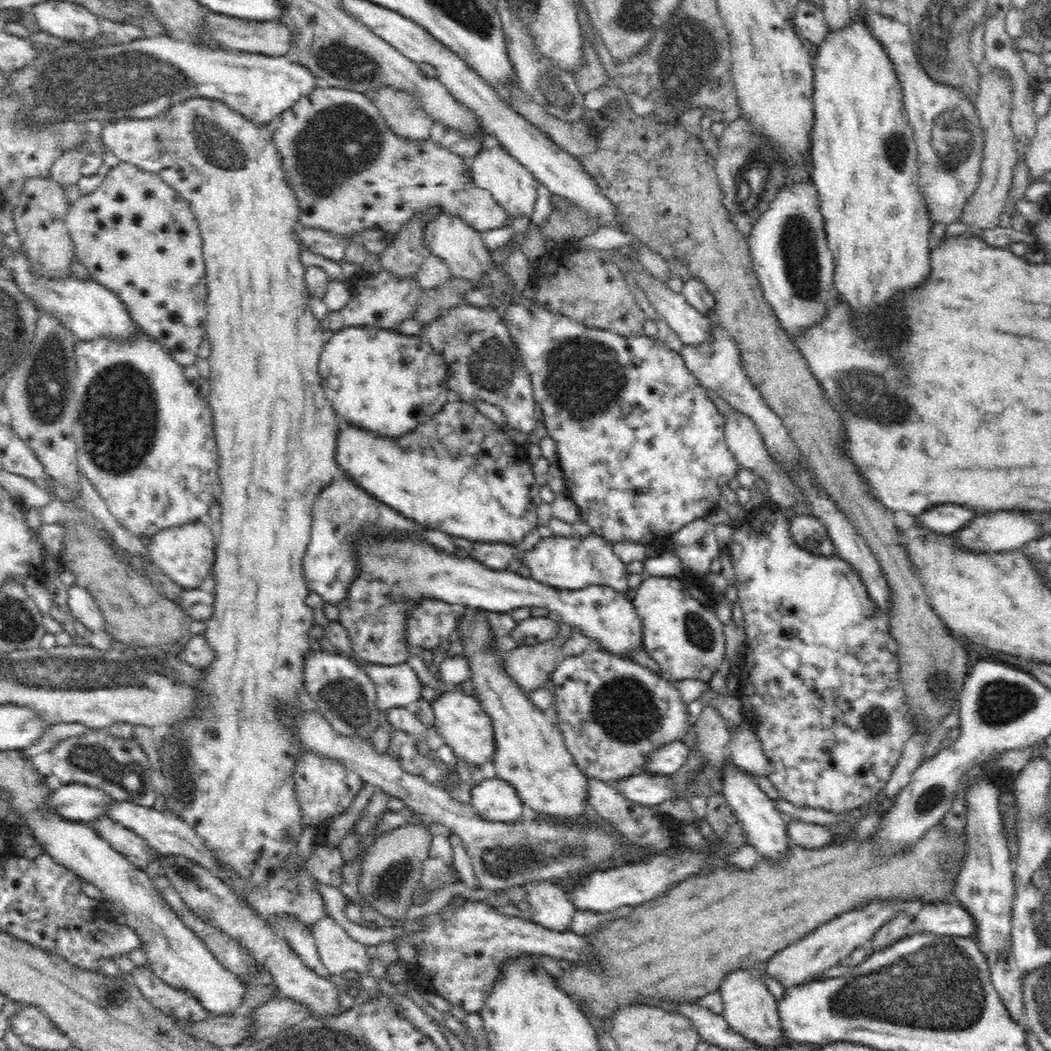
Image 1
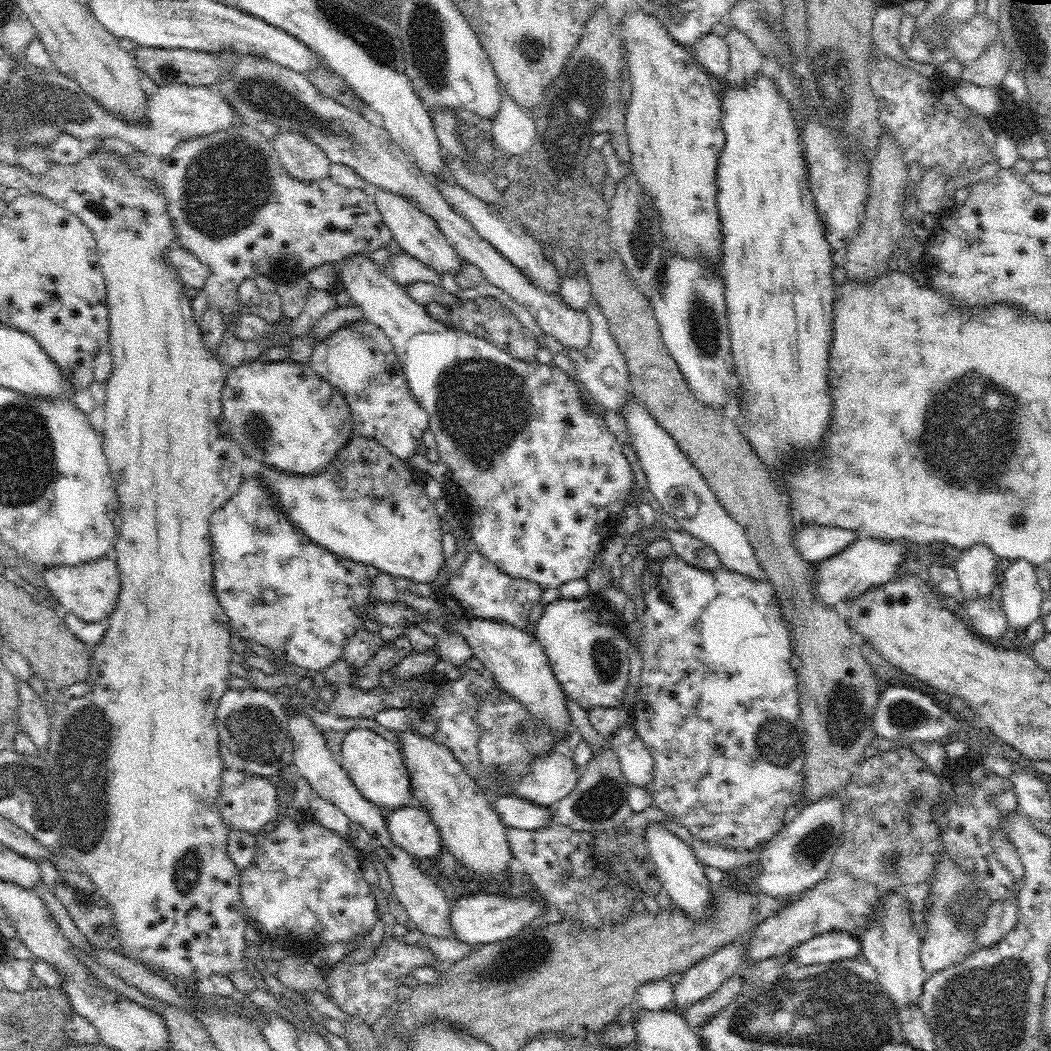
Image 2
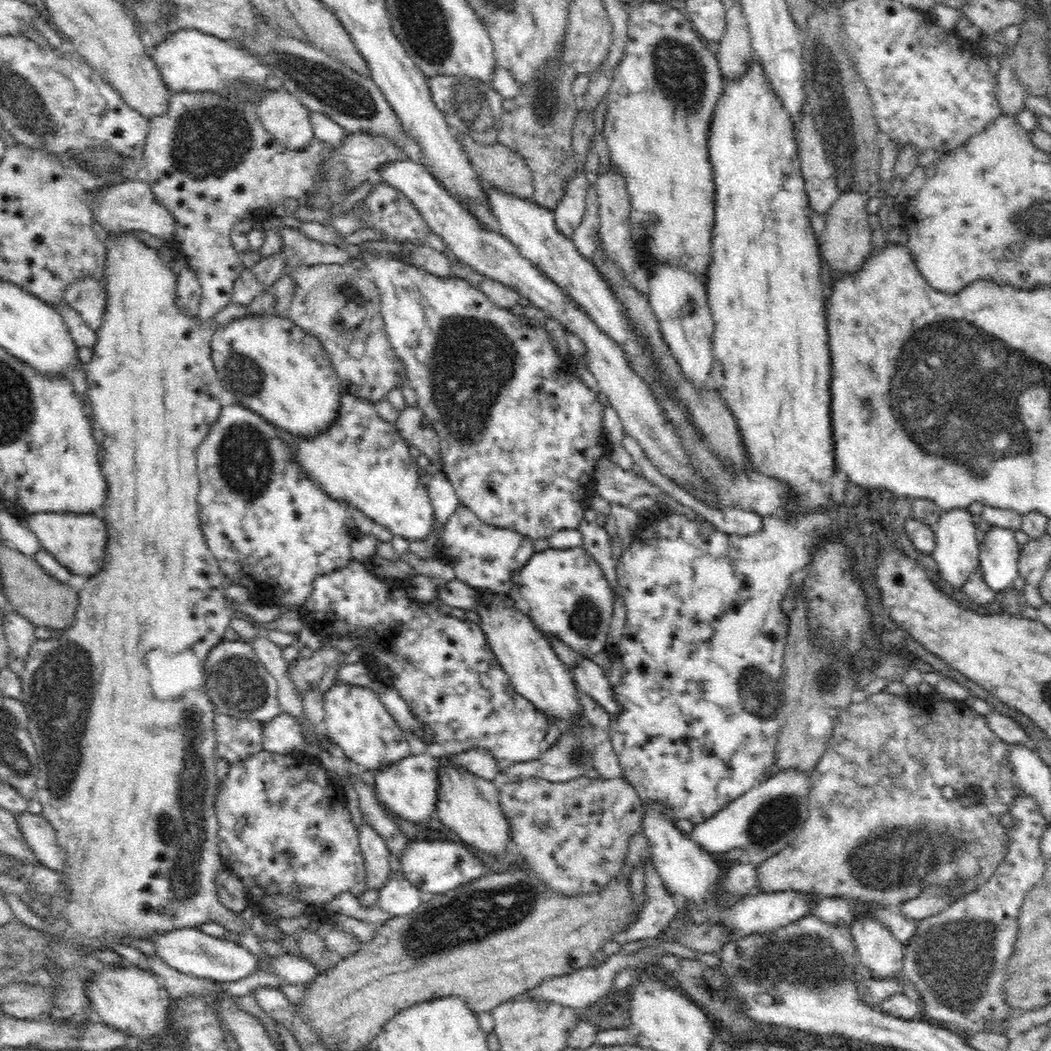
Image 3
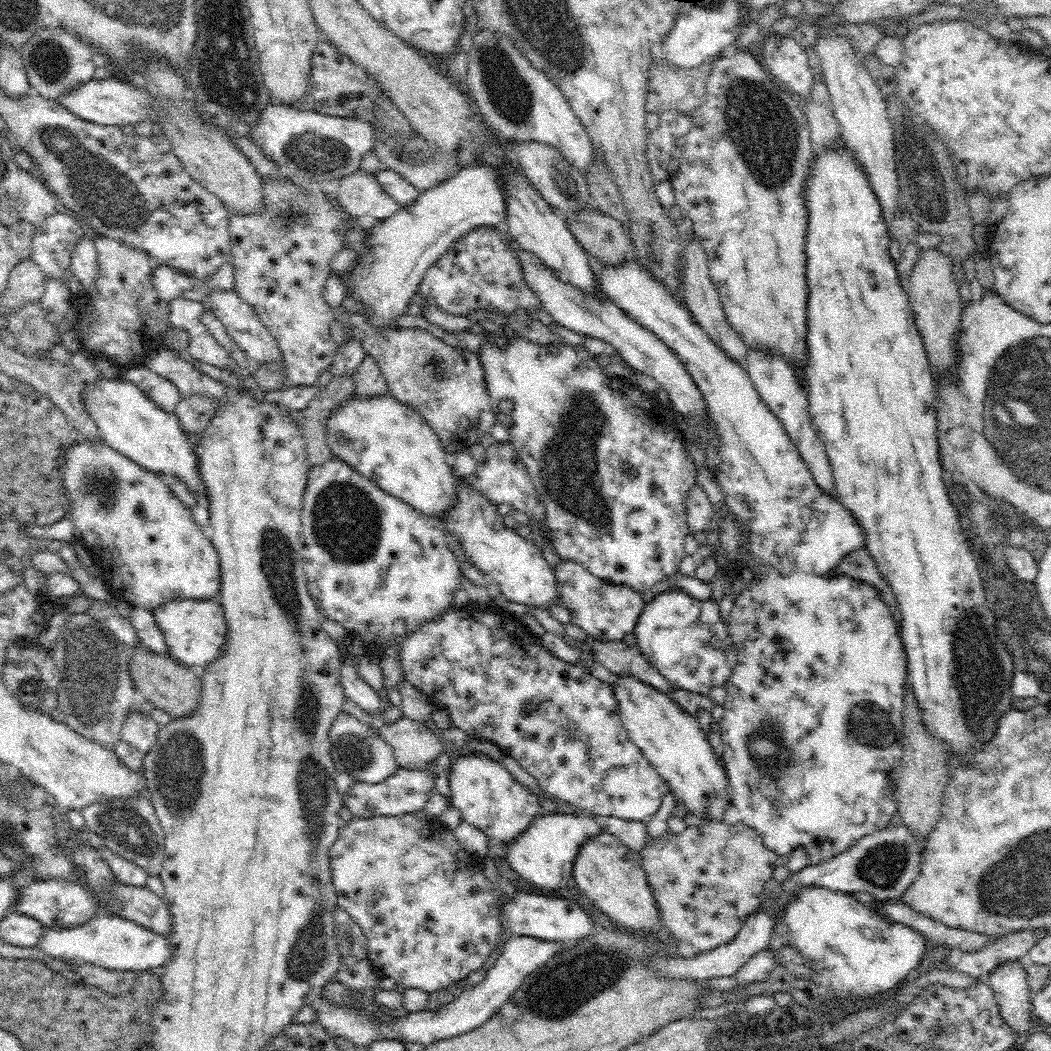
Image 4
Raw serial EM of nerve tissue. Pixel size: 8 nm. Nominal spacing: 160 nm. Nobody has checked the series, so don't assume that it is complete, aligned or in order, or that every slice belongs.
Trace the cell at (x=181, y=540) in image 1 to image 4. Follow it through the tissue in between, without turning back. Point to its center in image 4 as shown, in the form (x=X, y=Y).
(x=194, y=628)

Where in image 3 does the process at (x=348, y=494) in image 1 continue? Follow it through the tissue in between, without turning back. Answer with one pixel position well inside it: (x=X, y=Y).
(x=269, y=528)

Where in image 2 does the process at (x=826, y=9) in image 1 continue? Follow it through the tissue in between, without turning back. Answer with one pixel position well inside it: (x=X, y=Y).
(x=745, y=60)

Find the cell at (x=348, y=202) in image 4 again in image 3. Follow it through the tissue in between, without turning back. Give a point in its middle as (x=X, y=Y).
(x=284, y=115)

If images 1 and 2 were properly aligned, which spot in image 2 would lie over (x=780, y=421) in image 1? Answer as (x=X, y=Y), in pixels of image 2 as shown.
(x=680, y=442)

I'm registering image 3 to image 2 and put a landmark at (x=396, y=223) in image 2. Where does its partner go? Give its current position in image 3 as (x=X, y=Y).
(x=382, y=170)

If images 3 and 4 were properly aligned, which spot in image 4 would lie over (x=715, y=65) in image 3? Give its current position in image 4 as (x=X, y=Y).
(x=791, y=101)

